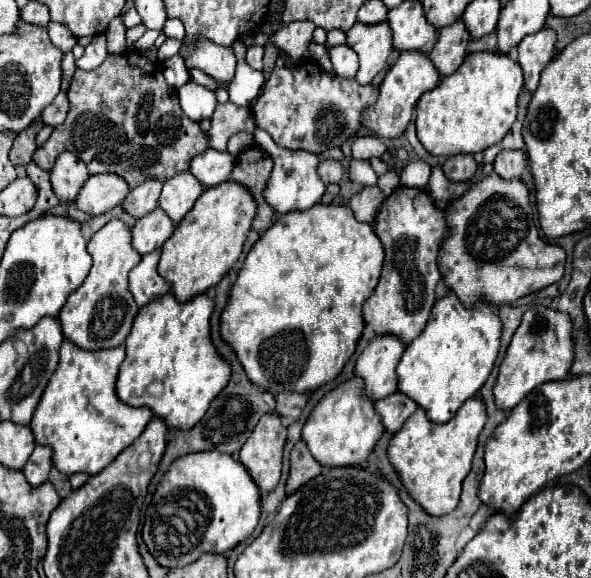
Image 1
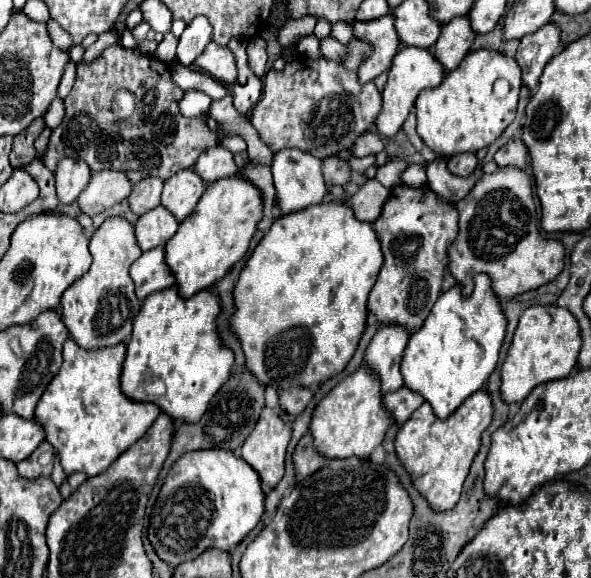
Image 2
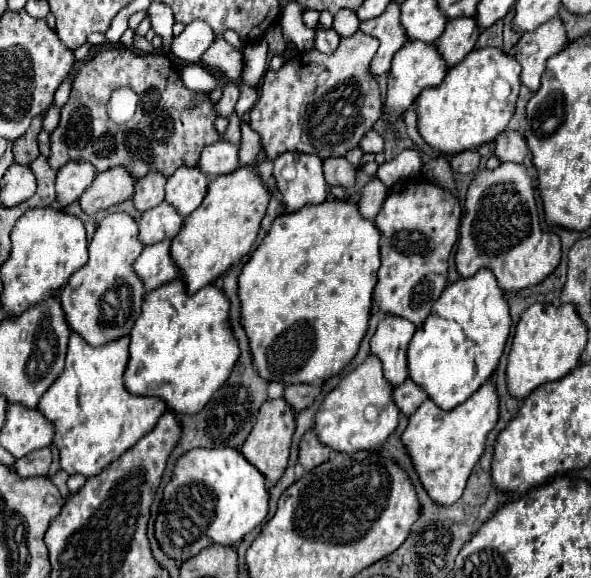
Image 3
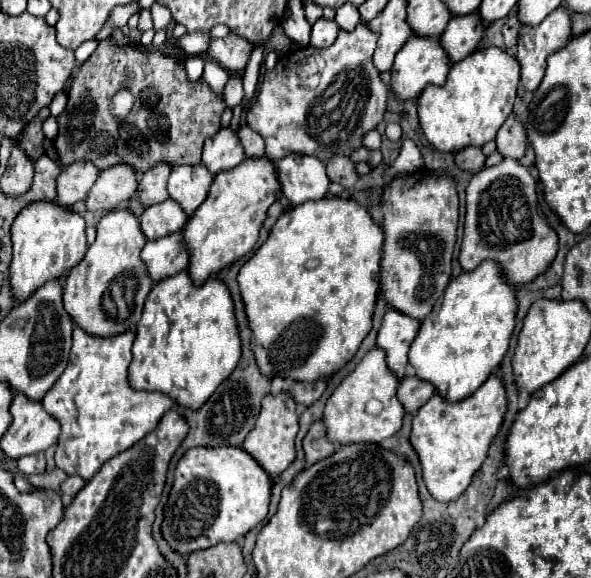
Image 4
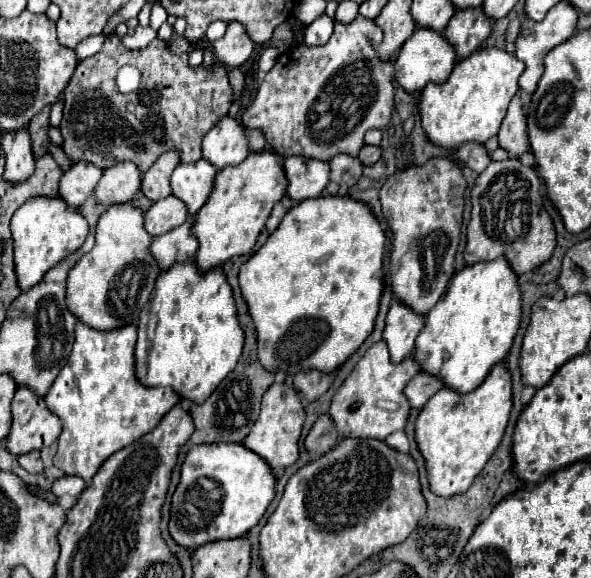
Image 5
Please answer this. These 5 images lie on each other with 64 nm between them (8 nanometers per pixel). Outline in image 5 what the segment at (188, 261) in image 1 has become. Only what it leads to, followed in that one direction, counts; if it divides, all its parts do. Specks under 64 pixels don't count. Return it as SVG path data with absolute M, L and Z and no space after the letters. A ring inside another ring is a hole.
M270 148L250 152L248 158L238 166L220 170L208 202L194 218L194 232L200 240L200 248L196 252L196 266L208 270L214 266L222 266L232 256L248 254L254 248L260 232L264 230L270 210L284 198L286 188L288 178L284 176L282 160L280 156L276 156L276 152L270 152Z

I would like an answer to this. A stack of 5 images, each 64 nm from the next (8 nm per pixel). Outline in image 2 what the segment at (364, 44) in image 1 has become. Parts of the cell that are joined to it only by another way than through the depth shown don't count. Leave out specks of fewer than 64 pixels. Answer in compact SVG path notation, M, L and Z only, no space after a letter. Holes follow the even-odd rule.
M388 12L380 20L372 22L354 22L354 36L370 42L374 46L374 54L364 60L360 66L360 82L366 84L376 76L390 70L390 62L400 48L400 36L394 26L394 16Z

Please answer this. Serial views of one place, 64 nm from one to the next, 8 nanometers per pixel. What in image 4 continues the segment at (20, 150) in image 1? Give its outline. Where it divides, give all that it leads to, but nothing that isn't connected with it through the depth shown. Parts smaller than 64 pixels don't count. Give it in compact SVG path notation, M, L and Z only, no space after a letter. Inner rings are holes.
M42 108L40 116L36 116L36 120L32 120L26 126L26 130L22 132L20 146L24 148L24 152L32 160L36 160L36 158L40 158L40 154L44 154L44 132L42 132L42 124L44 124L44 120L48 116L50 116L50 110L48 108Z

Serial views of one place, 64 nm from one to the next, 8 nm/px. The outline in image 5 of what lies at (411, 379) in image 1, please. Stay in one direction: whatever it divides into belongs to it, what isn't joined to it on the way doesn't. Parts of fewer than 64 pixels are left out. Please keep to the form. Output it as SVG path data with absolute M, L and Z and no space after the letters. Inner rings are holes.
M502 258L490 262L478 262L472 266L464 266L456 272L448 284L446 294L438 300L438 304L426 314L426 324L416 340L414 356L422 362L424 372L438 376L444 380L444 386L456 388L458 392L470 392L482 384L490 368L506 358L514 336L522 322L522 292L518 284L518 276L512 266Z

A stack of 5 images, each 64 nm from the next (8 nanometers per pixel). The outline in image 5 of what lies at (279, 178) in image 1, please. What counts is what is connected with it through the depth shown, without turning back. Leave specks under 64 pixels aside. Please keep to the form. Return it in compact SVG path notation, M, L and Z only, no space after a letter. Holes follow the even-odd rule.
M290 156L282 166L288 178L288 196L292 200L302 202L306 198L316 198L330 182L330 168L324 160Z

